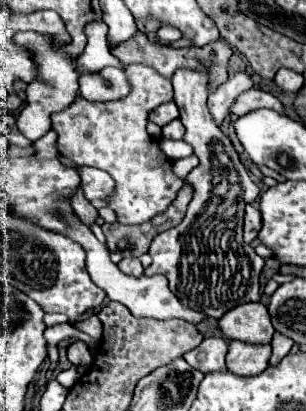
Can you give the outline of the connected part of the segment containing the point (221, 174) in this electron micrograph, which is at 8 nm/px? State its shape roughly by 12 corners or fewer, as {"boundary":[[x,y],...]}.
{"boundary":[[210,62],[174,102],[200,164],[184,220],[154,262],[184,306],[260,300],[264,258],[242,240],[260,190],[206,106]]}

